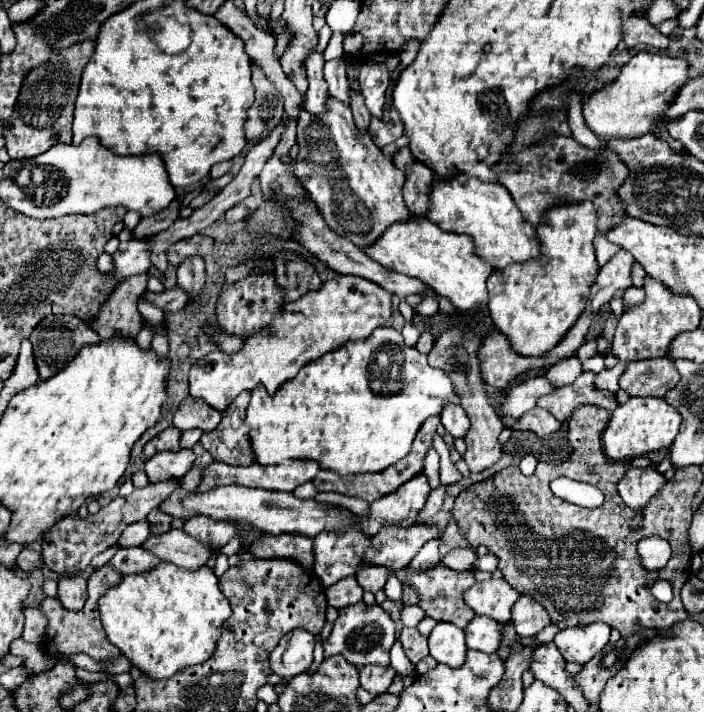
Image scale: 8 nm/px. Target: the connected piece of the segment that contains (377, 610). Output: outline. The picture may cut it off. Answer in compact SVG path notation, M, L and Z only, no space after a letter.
M358 602L354 606L346 606L338 610L338 620L334 622L334 630L330 638L324 642L324 656L342 654L350 664L362 668L366 664L390 664L390 648L394 644L394 622L392 618L378 606L368 606L364 602Z

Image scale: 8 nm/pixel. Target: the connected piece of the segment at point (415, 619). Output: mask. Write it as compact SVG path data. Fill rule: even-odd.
M404 606L402 610L402 624L404 626L418 626L420 620L424 620L426 614L420 606Z

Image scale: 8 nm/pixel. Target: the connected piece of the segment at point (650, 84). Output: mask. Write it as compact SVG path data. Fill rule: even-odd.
M638 52L620 72L620 76L606 86L604 90L592 94L582 110L588 128L596 136L624 136L624 138L638 138L650 132L652 124L668 124L662 114L668 110L676 90L686 82L688 76L688 62L682 58L670 58L662 54Z

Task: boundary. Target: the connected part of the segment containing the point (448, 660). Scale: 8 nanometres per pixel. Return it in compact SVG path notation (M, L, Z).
M438 622L432 634L428 636L428 644L430 644L430 656L440 664L458 668L466 660L468 646L464 640L464 630L454 624Z

